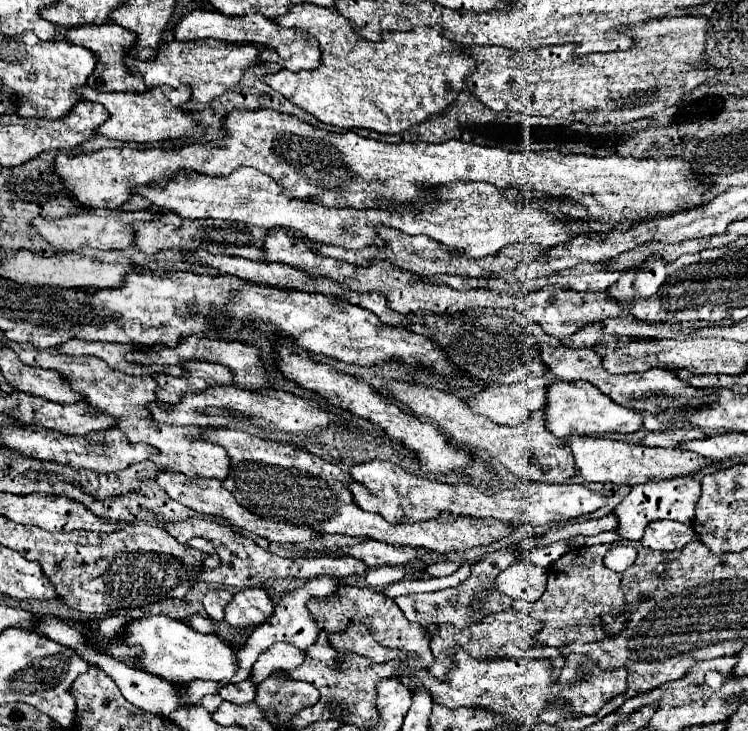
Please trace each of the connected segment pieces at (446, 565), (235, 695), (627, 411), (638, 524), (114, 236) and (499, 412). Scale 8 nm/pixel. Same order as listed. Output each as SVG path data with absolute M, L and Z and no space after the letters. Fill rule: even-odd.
M438 562L438 564L426 566L424 572L426 572L428 576L448 576L448 574L452 574L456 568L458 568L456 562Z
M248 678L240 684L222 686L218 694L222 694L223 700L228 700L232 704L250 704L250 700L254 700L254 696L256 696L256 684L252 684Z
M554 382L548 388L548 406L544 408L546 416L546 428L558 436L594 436L594 434L606 434L606 432L620 432L630 434L636 432L642 426L642 414L634 408L624 408L614 404L606 394L602 394L598 388L586 382Z
M692 476L646 482L646 484L634 486L632 492L614 508L614 514L618 518L616 532L624 540L642 540L642 526L648 526L654 520L668 518L668 520L676 520L682 524L690 524L694 520L694 508L696 508L698 498L700 498L700 480Z
M140 210L140 212L118 212L112 216L98 216L96 212L76 212L74 216L58 218L58 220L46 220L38 218L34 220L36 232L58 252L72 252L80 248L96 248L96 250L114 250L114 248L130 248L132 244L132 222L134 220L150 220L152 212Z
M550 376L532 378L512 386L502 384L486 388L468 402L468 408L496 424L516 426L546 406L546 384L550 384Z

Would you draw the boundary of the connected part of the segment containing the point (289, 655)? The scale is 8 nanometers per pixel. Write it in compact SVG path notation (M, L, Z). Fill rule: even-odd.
M274 644L272 648L268 648L266 652L262 652L262 658L254 662L252 668L252 678L254 682L262 682L266 676L270 676L274 670L278 668L296 668L302 664L302 650L296 650L290 644Z

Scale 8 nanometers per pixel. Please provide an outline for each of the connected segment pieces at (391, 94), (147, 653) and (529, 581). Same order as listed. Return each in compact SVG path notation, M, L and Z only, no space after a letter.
M292 4L290 12L286 16L278 16L274 22L282 28L298 28L306 34L312 34L320 44L322 62L318 70L278 70L276 74L262 76L262 82L278 90L284 98L318 120L342 128L370 128L382 134L400 134L410 126L440 114L440 110L444 110L456 98L456 94L466 88L464 78L476 70L476 62L458 52L460 46L446 40L440 28L418 26L408 32L382 32L378 42L368 42L354 34L352 24L344 16L314 4Z
M144 616L126 624L122 634L124 644L142 646L142 656L138 660L130 660L130 666L142 668L154 676L162 676L162 680L170 680L170 684L188 684L192 680L230 680L236 674L236 650L228 646L228 642L220 640L214 634L200 634L190 628L186 622L170 618L170 616Z
M512 564L496 578L496 588L510 598L534 602L544 594L546 578L546 570L536 564Z

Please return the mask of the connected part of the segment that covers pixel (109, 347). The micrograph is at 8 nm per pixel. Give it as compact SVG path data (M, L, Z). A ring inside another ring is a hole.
M68 340L66 344L58 346L58 350L66 352L66 354L88 354L88 356L98 356L98 358L102 358L112 370L120 370L120 372L130 374L130 376L156 374L156 372L158 372L158 374L160 374L160 372L166 372L166 374L172 374L172 376L180 376L180 374L182 374L182 368L178 368L178 366L156 366L156 364L152 364L152 366L138 366L138 364L128 364L128 362L126 362L126 354L132 352L134 348L138 348L138 346L134 346L134 344L112 344L112 342L84 342L84 340Z

